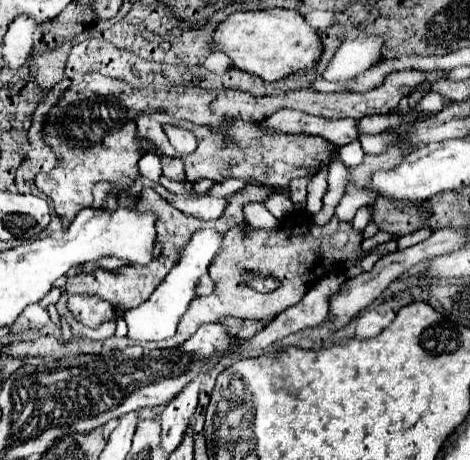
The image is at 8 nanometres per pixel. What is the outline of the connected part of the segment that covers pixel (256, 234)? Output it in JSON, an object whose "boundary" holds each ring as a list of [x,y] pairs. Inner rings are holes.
{"boundary":[[[305,211],[293,213],[293,225],[283,223],[273,231],[263,231],[251,225],[237,225],[233,227],[233,253],[219,253],[219,257],[213,261],[211,267],[211,279],[215,281],[215,291],[205,297],[197,297],[191,301],[189,309],[179,321],[175,337],[167,339],[167,347],[181,345],[187,337],[191,337],[199,325],[203,323],[217,323],[223,317],[237,317],[237,319],[261,319],[261,321],[273,321],[275,315],[285,311],[287,307],[301,301],[301,297],[307,293],[307,285],[311,283],[311,275],[307,273],[321,273],[321,263],[325,255],[325,273],[333,271],[339,263],[347,261],[349,257],[365,255],[361,251],[361,233],[353,231],[351,223],[341,223],[337,217],[333,217],[327,225],[315,225],[311,215]],[[317,267],[317,271],[315,271]],[[243,271],[255,271],[259,275],[275,275],[281,279],[281,287],[273,293],[257,293],[249,289],[241,273]],[[305,273],[305,275],[299,275]]]}

